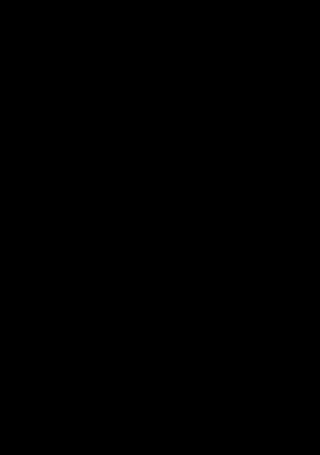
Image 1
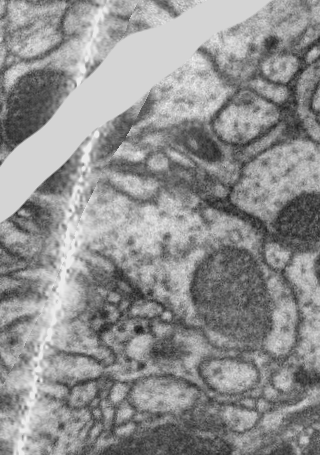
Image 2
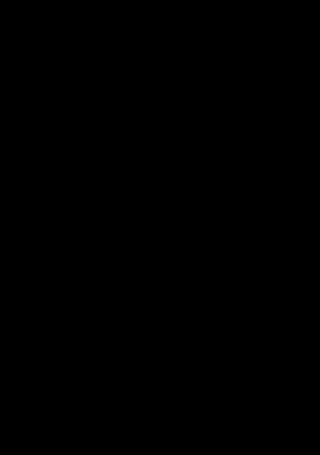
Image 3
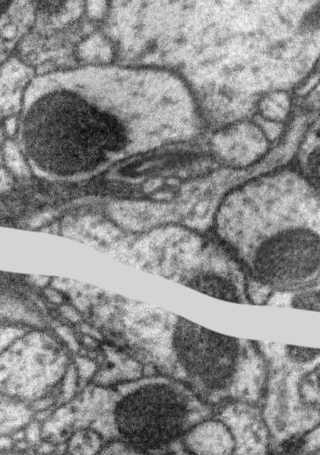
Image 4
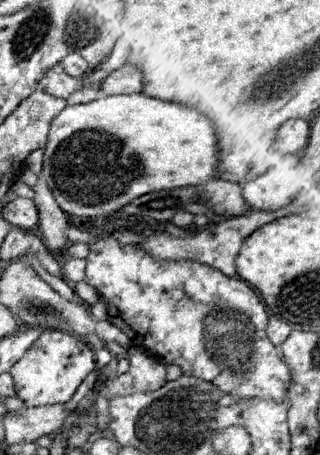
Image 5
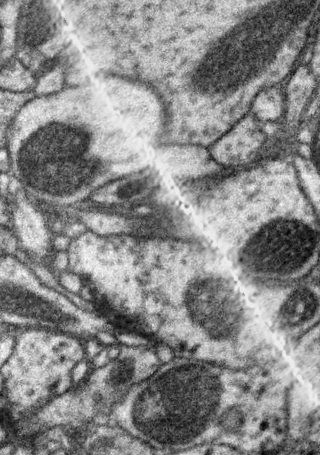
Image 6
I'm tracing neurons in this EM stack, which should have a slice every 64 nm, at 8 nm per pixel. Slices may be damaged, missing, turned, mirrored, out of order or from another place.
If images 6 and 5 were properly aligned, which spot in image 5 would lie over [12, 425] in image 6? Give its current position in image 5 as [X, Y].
[16, 425]

